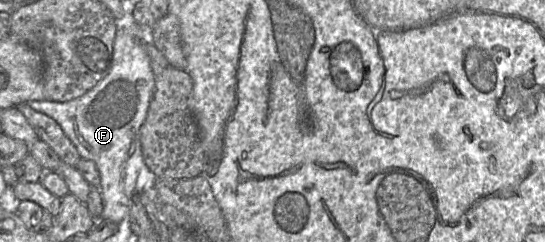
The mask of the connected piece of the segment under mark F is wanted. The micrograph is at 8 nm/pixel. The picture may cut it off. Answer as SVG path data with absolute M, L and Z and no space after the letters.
M137 23L128 28L117 29L109 73L82 96L66 102L26 102L34 110L53 118L80 156L95 162L100 174L99 190L103 203L101 219L118 225L124 217L129 216L131 198L136 193L137 178L146 166L140 128L153 96L155 75L141 40L144 40L144 33Z

